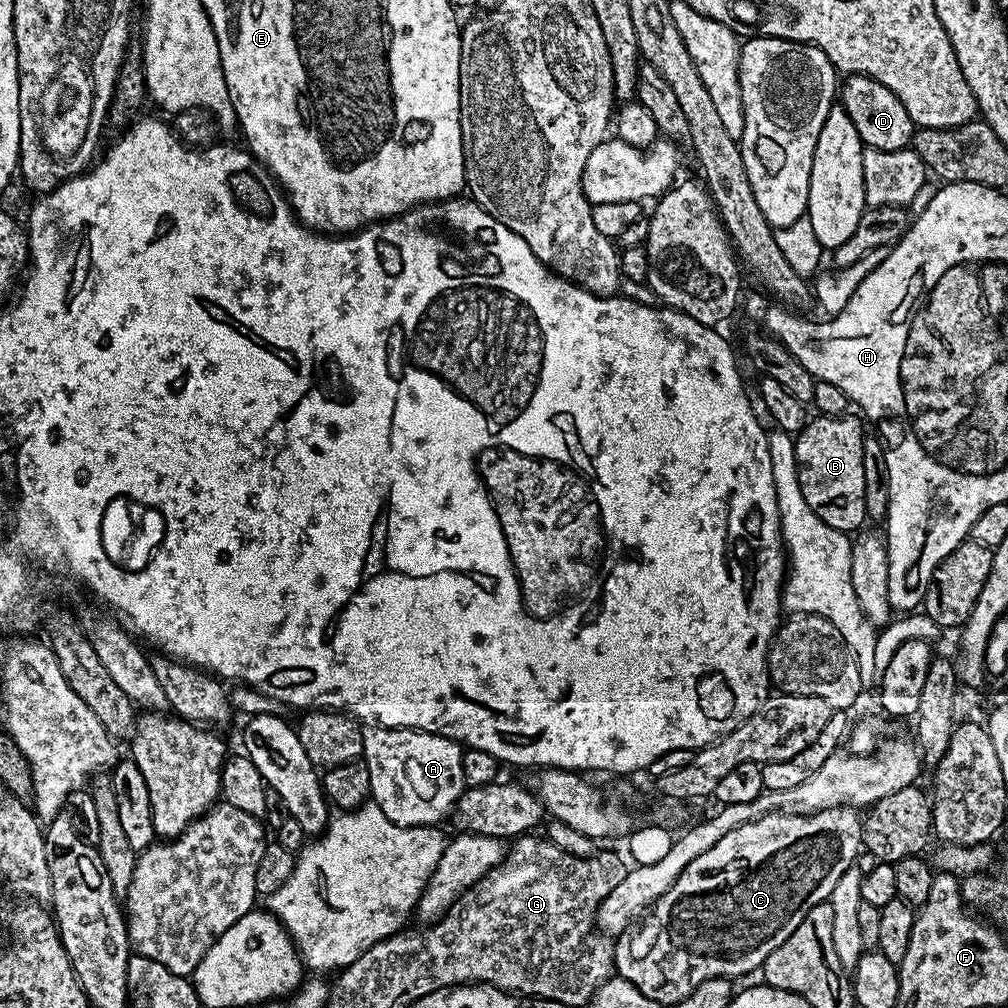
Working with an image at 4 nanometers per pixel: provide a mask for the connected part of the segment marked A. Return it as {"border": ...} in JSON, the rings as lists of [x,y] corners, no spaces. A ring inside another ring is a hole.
{"border":[[[365,727],[362,762],[370,770],[371,803],[377,804],[382,814],[386,814],[386,818],[398,826],[427,828],[439,825],[439,820],[447,821],[466,789],[462,772],[464,754],[465,749],[455,740],[433,732],[419,732],[417,728]]]}

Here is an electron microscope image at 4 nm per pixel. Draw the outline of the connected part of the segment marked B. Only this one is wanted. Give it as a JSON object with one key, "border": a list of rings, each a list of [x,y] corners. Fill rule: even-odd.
{"border":[[[817,415],[817,420],[809,419],[795,437],[798,486],[802,486],[806,506],[826,526],[849,534],[861,531],[866,524],[866,474],[862,474],[866,429],[856,416]]]}

